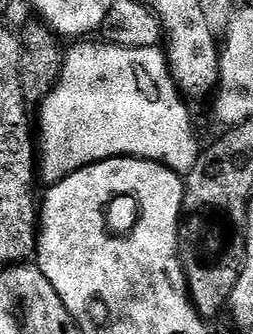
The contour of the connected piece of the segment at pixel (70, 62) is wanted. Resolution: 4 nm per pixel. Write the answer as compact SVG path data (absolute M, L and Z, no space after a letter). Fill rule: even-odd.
M77 41L64 57L63 73L57 87L41 100L41 135L39 131L39 171L45 174L46 184L60 183L73 171L104 159L149 159L188 176L197 163L199 146L193 132L193 119L184 107L183 96L169 70L166 52L160 46L147 49L127 49L114 43Z

